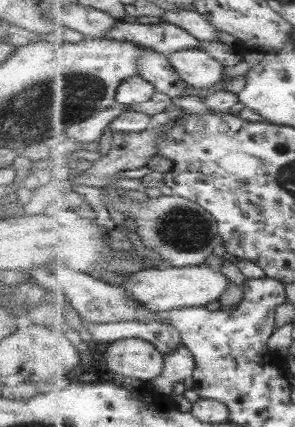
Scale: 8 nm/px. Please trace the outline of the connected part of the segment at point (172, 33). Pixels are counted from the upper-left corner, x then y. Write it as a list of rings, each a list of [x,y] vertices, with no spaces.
[[[119,20],[110,30],[106,31],[106,38],[115,41],[130,41],[166,55],[182,49],[201,47],[199,39],[194,35],[182,27],[165,21],[145,25],[136,21],[129,23]]]

